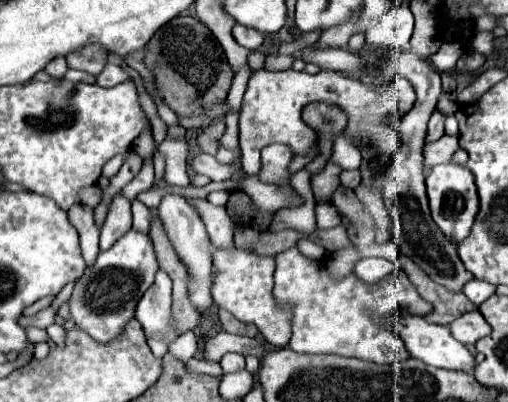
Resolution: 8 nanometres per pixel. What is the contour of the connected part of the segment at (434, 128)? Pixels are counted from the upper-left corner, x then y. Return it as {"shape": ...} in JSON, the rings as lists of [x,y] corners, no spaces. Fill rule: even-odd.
{"shape":[[[438,108],[432,112],[430,116],[430,122],[428,122],[428,142],[430,140],[438,140],[442,134],[444,134],[444,120],[446,120],[446,114],[442,114]]]}

